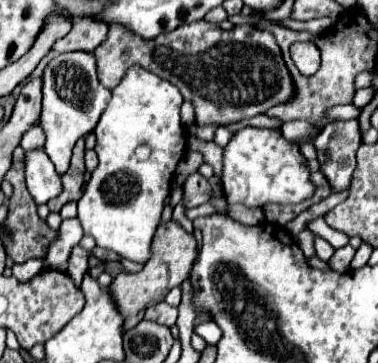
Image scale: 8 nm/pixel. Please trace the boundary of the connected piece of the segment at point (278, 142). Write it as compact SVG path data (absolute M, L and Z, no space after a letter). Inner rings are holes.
M242 127L224 147L222 189L226 201L242 203L250 209L264 207L266 203L302 203L310 199L316 185L310 179L306 157L300 153L300 145L282 135L280 129Z

